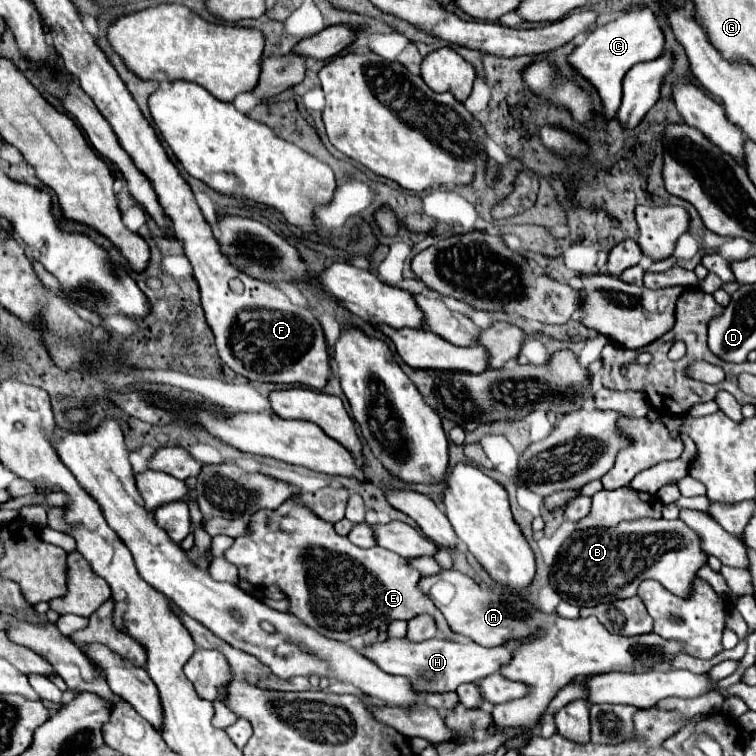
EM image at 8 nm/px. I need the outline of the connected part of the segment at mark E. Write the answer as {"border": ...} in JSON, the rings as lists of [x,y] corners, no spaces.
{"border":[[[299,498],[283,502],[277,510],[257,510],[257,514],[251,514],[249,532],[245,532],[241,538],[235,538],[235,544],[225,552],[225,560],[235,564],[241,580],[249,582],[251,586],[261,590],[265,590],[267,586],[281,588],[291,600],[289,612],[327,638],[349,642],[349,638],[363,636],[373,628],[387,626],[393,620],[409,620],[417,614],[433,616],[437,628],[447,638],[453,636],[449,624],[445,622],[445,618],[441,618],[441,612],[431,604],[425,594],[417,590],[415,584],[419,582],[421,574],[415,568],[407,566],[405,558],[379,546],[367,550],[357,548],[349,542],[349,538],[339,536],[333,524],[325,522],[323,518],[317,518],[317,514],[313,514],[305,504],[301,504]]]}

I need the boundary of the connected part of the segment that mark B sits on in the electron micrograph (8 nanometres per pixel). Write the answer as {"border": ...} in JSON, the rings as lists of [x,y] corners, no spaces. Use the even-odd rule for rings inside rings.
{"border":[[[641,518],[621,522],[609,530],[575,530],[563,542],[555,558],[549,582],[565,602],[575,606],[597,606],[611,600],[631,598],[637,594],[637,586],[647,578],[661,582],[677,596],[687,596],[699,566],[705,562],[707,556],[699,548],[699,538],[685,522],[679,518]]]}

